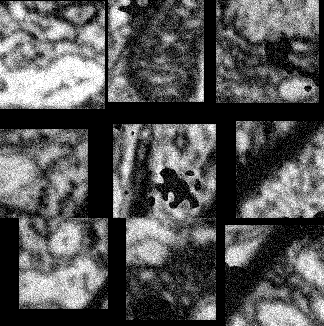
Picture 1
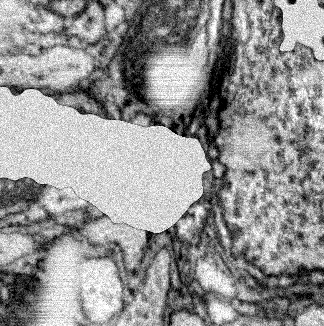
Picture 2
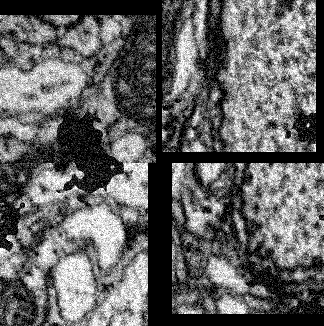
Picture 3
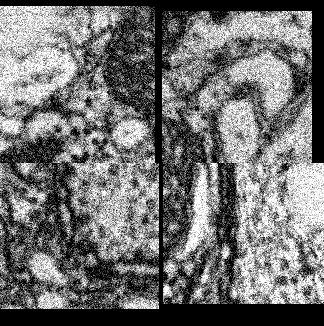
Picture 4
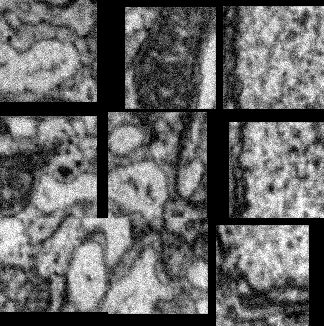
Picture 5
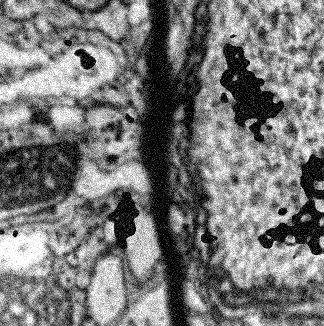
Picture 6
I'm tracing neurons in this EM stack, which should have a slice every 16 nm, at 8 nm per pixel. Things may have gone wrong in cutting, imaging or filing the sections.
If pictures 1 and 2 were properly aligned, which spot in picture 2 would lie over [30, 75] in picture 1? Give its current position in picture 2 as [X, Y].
[23, 60]

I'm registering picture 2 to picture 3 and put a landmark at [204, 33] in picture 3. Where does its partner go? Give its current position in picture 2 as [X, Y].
[216, 40]

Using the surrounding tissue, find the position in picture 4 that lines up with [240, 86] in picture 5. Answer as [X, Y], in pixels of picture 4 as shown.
[236, 225]

